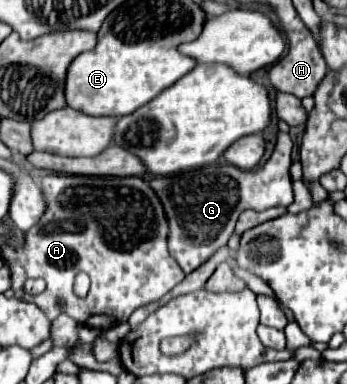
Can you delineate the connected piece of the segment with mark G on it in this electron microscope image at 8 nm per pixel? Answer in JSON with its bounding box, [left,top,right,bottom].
[150,132,294,274]

